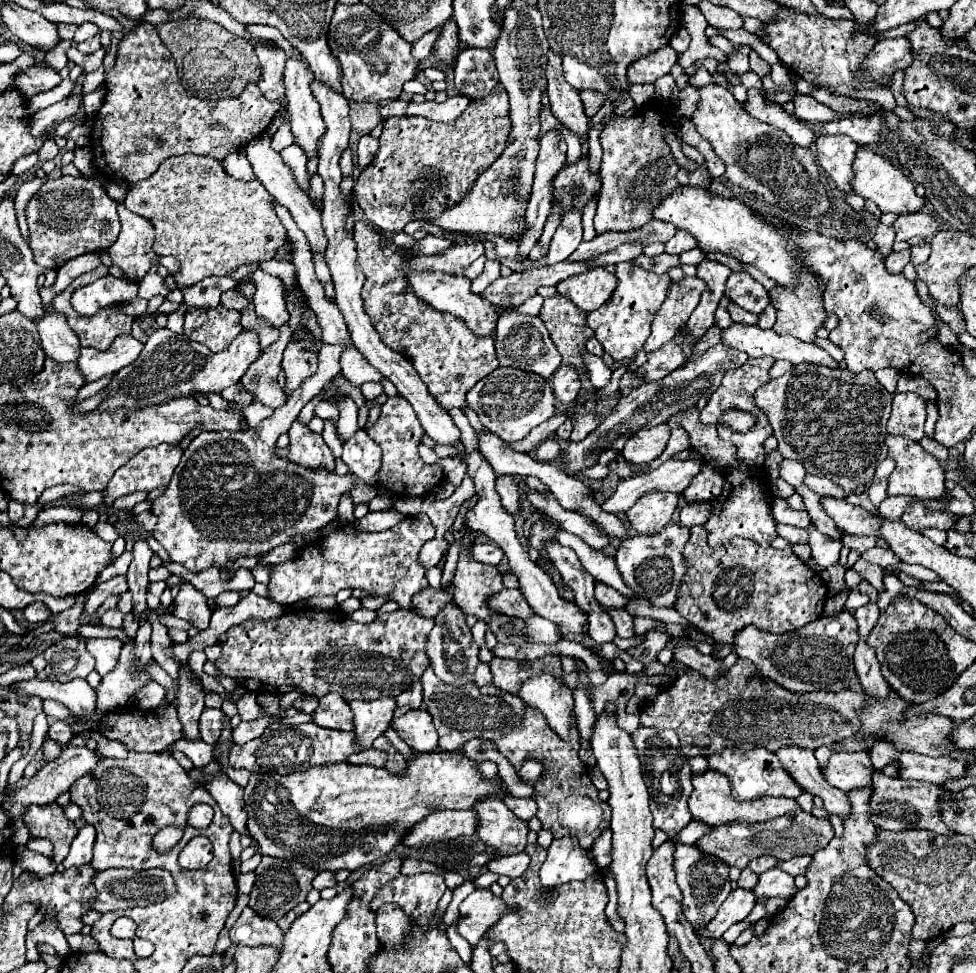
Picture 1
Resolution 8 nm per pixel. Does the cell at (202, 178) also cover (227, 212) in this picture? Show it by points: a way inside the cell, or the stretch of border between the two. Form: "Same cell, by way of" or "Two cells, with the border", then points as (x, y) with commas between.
Same cell, by way of (216, 193)

